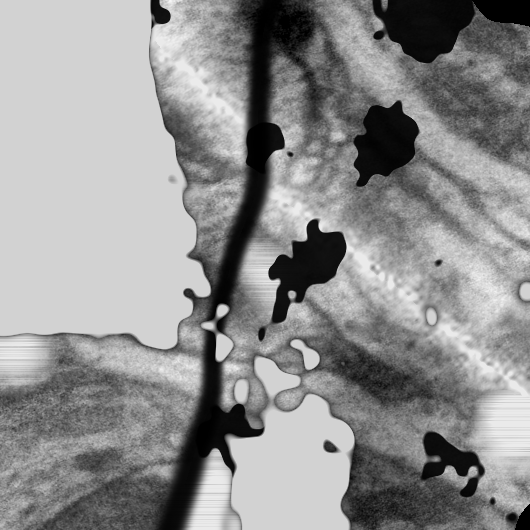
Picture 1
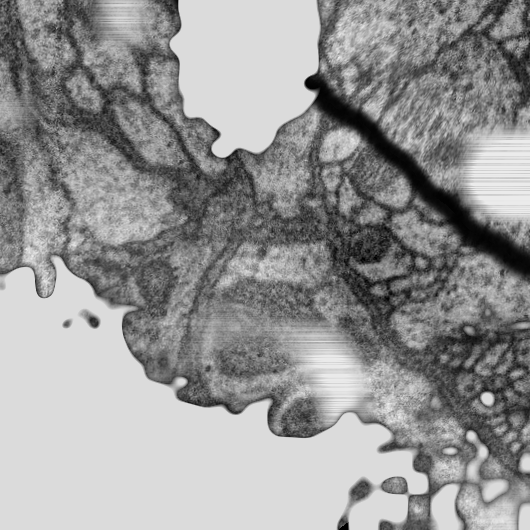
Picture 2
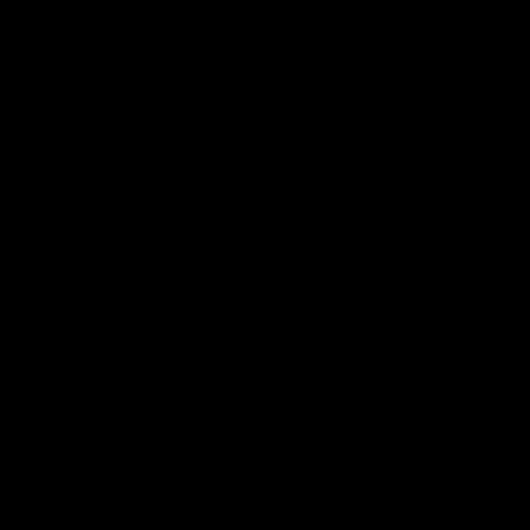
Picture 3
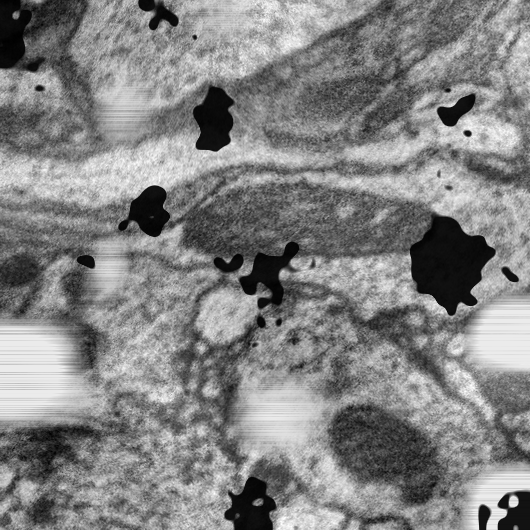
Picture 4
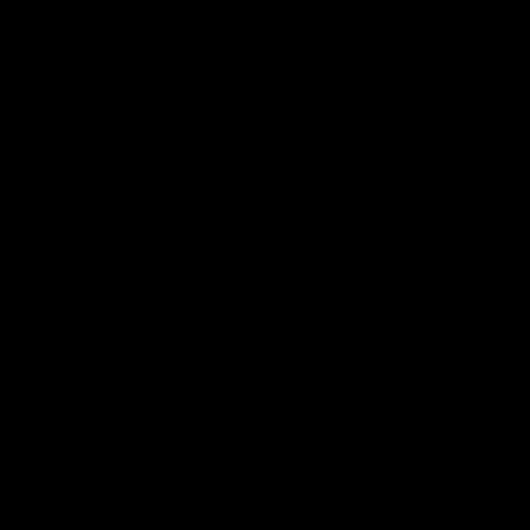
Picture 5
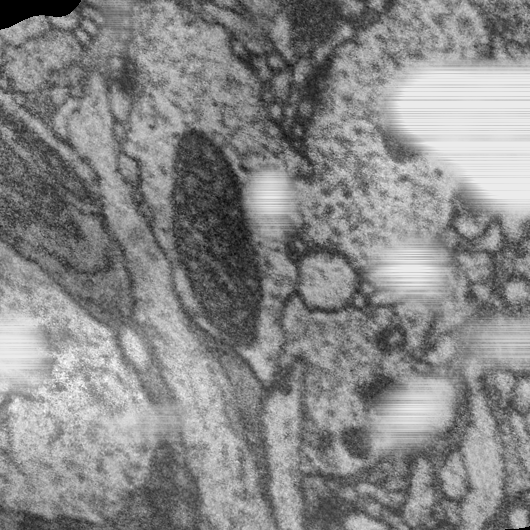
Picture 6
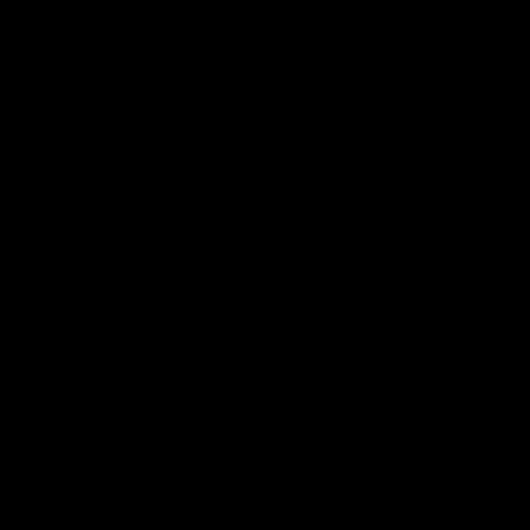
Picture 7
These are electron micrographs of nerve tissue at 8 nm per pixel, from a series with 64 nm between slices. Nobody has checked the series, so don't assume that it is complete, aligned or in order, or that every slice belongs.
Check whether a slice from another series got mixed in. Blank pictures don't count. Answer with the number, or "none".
2

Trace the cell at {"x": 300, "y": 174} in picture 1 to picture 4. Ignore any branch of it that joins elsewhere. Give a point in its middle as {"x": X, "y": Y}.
{"x": 211, "y": 390}

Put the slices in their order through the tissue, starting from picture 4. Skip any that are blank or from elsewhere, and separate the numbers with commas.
4, 6, 1

